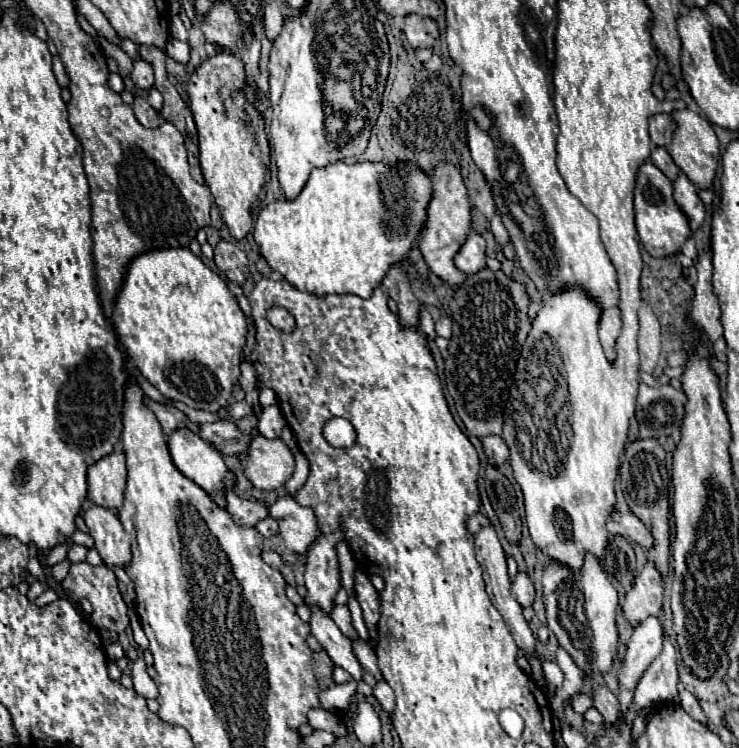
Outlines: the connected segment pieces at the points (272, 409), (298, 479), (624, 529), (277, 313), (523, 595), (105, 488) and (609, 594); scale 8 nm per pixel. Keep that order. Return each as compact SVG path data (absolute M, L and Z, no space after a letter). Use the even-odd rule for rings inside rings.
M279 405L263 407L263 413L259 417L259 433L265 437L281 437L283 427L285 427L285 419L281 415Z
M295 447L293 455L295 455L295 473L293 473L293 477L285 483L285 493L291 495L291 497L305 485L307 475L309 475L309 461L307 461L307 457L301 453L299 447Z
M613 511L607 521L607 529L611 535L623 535L623 537L639 543L645 549L651 549L653 541L655 541L651 531L633 513L623 515L619 511Z
M273 307L269 311L269 321L277 329L285 329L287 333L293 331L293 317L289 317L289 313L285 313L285 309L281 309L281 307Z
M519 571L515 577L513 577L513 583L511 583L511 593L513 597L519 601L521 607L527 607L533 603L533 597L535 597L535 587L533 587L533 581L529 579L527 573Z
M117 449L87 470L87 499L107 509L121 509L125 479L125 455Z
M585 555L583 569L573 573L557 561L547 561L543 571L543 597L547 625L555 633L559 645L571 655L575 665L587 677L593 673L607 675L613 667L619 645L619 631L615 625L617 591L609 583L601 563L593 555Z

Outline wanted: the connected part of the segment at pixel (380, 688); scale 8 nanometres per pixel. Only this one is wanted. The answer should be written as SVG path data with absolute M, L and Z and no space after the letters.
M385 681L377 683L373 695L375 695L375 699L379 701L379 705L381 705L381 709L385 713L393 713L393 709L395 709L395 693L393 693L393 689Z

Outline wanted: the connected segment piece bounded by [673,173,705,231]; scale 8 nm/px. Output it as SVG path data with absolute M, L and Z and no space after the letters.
M679 173L679 177L675 179L673 185L675 185L675 201L689 217L691 231L695 231L703 223L703 217L705 217L705 207L697 195L697 187L687 179L685 173Z

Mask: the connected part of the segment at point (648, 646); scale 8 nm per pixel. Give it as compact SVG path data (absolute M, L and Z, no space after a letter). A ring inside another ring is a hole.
M651 615L633 629L633 635L627 645L625 661L621 665L621 673L619 673L621 717L631 705L633 689L635 689L641 673L661 653L661 649L663 649L663 627L661 627L661 621Z

